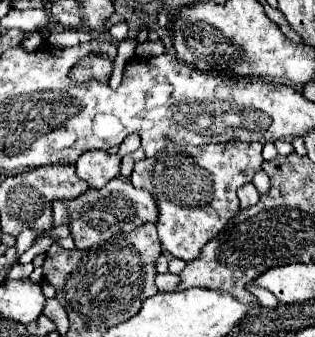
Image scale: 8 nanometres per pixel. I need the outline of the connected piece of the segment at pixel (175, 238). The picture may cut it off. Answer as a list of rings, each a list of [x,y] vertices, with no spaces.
[[[241,141],[203,147],[179,147],[177,143],[169,143],[163,155],[135,163],[131,183],[151,191],[159,201],[157,231],[159,243],[167,255],[191,261],[199,255],[203,243],[227,225],[231,215],[239,211],[237,189],[249,183],[261,169],[261,149],[261,143]]]

